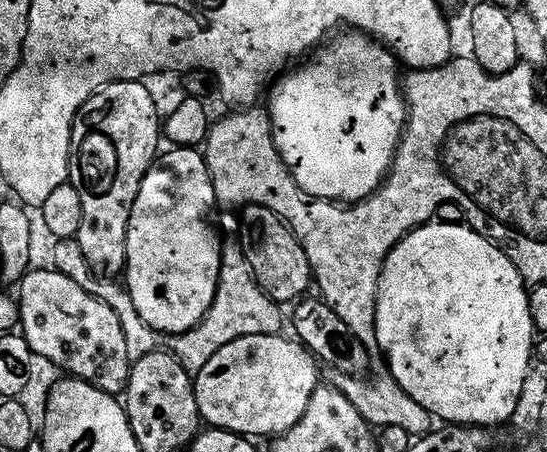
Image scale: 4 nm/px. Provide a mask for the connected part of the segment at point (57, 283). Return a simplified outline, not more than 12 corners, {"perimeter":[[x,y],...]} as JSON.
{"perimeter":[[55,269],[18,284],[33,355],[125,394],[132,363],[110,305]]}

